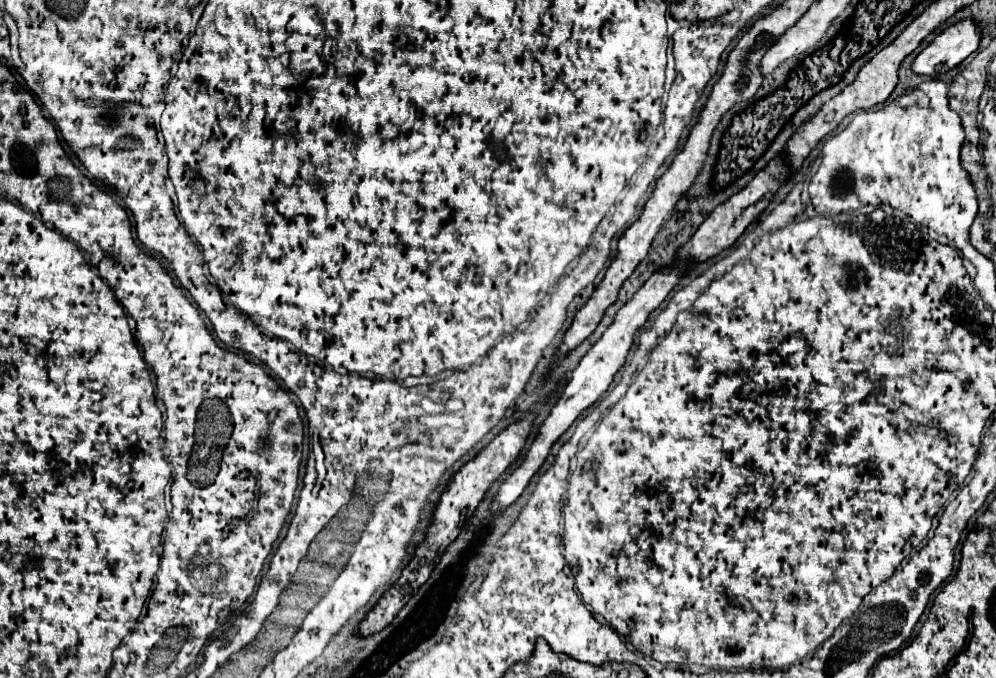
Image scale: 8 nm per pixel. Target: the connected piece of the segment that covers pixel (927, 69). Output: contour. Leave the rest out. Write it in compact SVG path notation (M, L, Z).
M970 18L960 20L948 26L916 56L912 70L922 76L936 76L938 72L946 72L976 52L980 40L980 24Z

